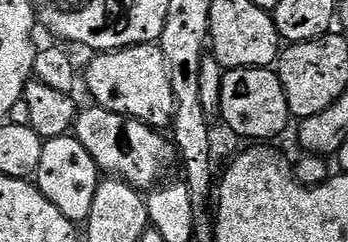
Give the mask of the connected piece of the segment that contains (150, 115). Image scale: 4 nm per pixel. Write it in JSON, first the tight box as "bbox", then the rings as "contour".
{"bbox":[82,45,176,128],"contour":[[[159,45],[127,46],[124,50],[110,50],[100,52],[88,67],[83,67],[82,82],[88,85],[88,94],[91,101],[103,110],[133,118],[153,128],[168,128],[172,125],[172,117],[176,111],[174,104],[174,90],[170,88],[170,72],[166,64],[166,56],[161,52]]]}

